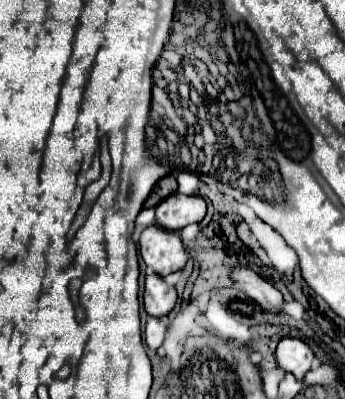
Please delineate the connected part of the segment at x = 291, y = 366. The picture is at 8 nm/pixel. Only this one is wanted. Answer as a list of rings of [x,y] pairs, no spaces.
[[[283,338],[277,344],[275,360],[277,360],[277,366],[283,372],[291,372],[297,380],[303,380],[303,376],[311,370],[313,352],[311,352],[311,348],[303,340]]]

